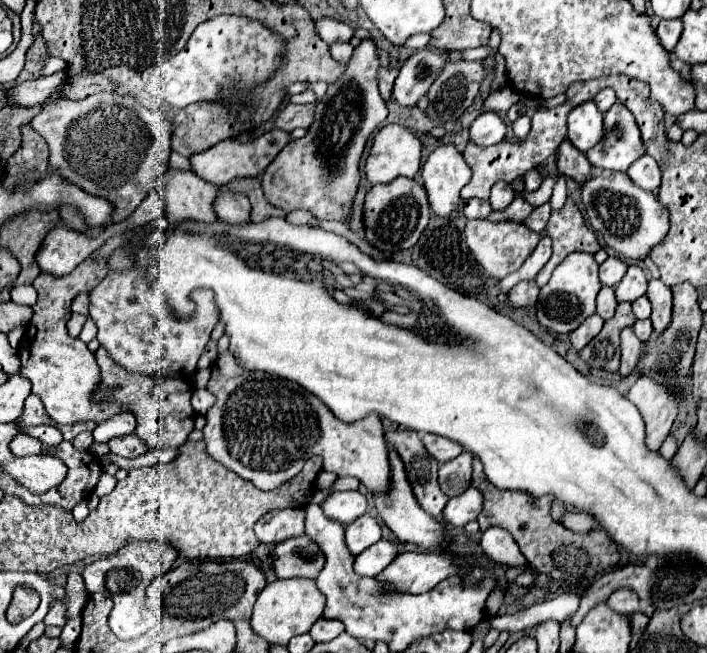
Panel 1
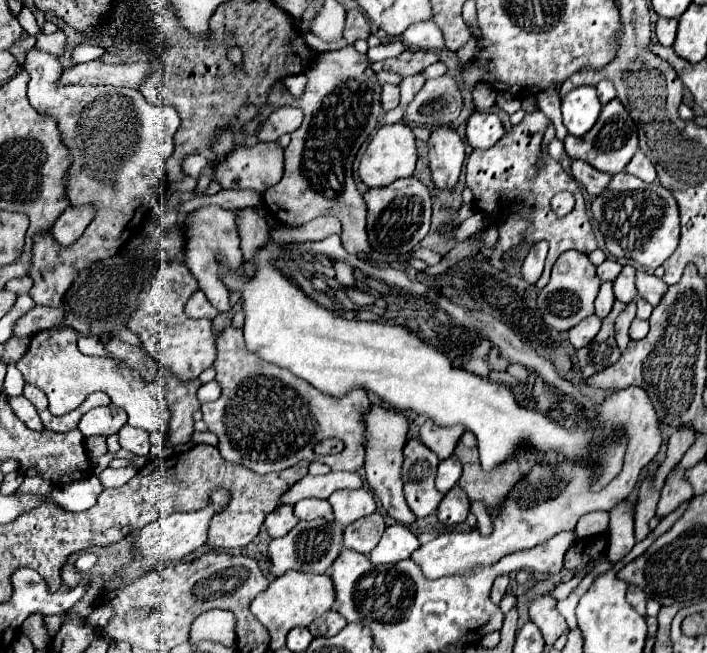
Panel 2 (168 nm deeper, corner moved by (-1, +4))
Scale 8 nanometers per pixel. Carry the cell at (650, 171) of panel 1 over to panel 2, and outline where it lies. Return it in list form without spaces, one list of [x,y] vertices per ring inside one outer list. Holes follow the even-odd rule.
[[[639,150],[633,158],[631,158],[631,162],[627,164],[627,168],[625,168],[629,174],[633,174],[633,176],[637,176],[637,178],[641,178],[643,182],[653,182],[655,180],[655,176],[657,176],[657,172],[655,172],[655,166],[653,166],[653,162]]]

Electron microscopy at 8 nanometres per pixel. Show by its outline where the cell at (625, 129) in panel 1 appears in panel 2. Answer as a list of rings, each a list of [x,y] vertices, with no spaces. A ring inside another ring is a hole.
[[[617,98],[603,106],[603,110],[599,114],[599,120],[595,122],[595,126],[583,138],[575,138],[575,136],[567,134],[563,144],[565,144],[565,152],[571,160],[583,160],[583,162],[591,164],[593,168],[597,168],[601,172],[607,172],[607,174],[623,172],[625,166],[629,164],[629,160],[633,158],[633,154],[639,150],[637,126]]]

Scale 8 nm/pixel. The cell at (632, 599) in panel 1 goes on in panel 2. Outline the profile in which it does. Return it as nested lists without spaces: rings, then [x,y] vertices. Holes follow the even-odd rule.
[[[629,584],[629,588],[627,588],[627,602],[629,602],[639,614],[645,614],[645,600],[647,600],[647,596],[643,594],[643,590],[639,590],[637,586],[631,586],[631,584]]]

